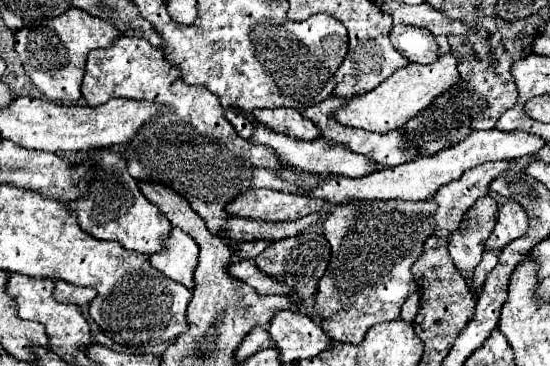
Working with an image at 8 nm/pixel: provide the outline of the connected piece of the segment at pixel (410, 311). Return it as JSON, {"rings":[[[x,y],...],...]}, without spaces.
{"rings":[[[417,291],[417,293],[413,293],[413,295],[403,303],[403,307],[401,307],[401,319],[407,321],[407,323],[413,323],[419,307],[421,307],[421,293]]]}

